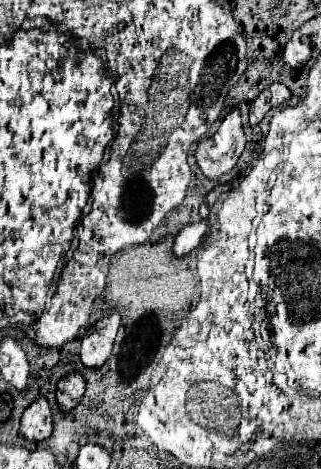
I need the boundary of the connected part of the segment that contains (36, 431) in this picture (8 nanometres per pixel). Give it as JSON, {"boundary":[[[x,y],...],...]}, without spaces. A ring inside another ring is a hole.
{"boundary":[[[44,397],[36,399],[24,411],[22,421],[20,421],[20,433],[28,441],[42,441],[42,439],[50,437],[50,433],[52,433],[52,415],[50,415],[48,401]]]}

